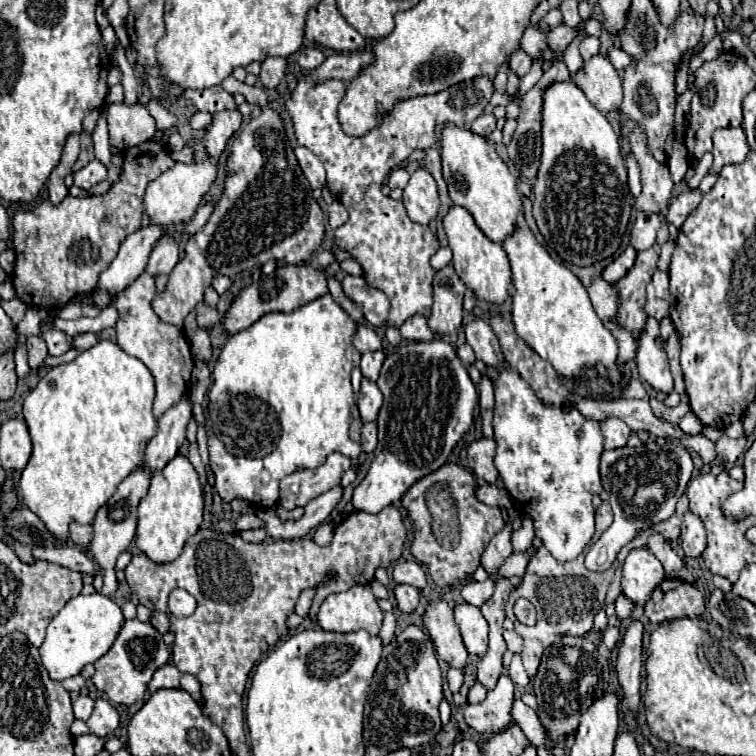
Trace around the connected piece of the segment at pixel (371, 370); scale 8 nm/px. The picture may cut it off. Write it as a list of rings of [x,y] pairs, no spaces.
[[[374,351],[374,353],[368,353],[368,355],[362,355],[362,363],[360,363],[360,369],[362,369],[362,375],[376,381],[378,379],[378,373],[380,373],[380,367],[384,363],[384,353],[382,351]]]

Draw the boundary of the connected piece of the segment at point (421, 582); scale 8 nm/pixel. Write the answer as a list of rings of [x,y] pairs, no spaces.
[[[396,561],[392,569],[392,579],[396,583],[408,583],[412,587],[422,589],[426,585],[426,573],[416,561]]]

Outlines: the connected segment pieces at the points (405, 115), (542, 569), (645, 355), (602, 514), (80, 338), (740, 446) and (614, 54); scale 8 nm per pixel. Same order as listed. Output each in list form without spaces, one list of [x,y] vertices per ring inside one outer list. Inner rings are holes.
[[[306,75],[286,101],[286,107],[294,123],[298,143],[310,149],[324,163],[328,189],[348,209],[350,219],[336,229],[336,245],[348,251],[352,259],[362,265],[364,279],[370,287],[376,287],[388,295],[390,313],[386,327],[400,327],[416,313],[424,317],[430,315],[434,279],[430,257],[440,245],[436,235],[426,225],[418,225],[408,219],[402,201],[384,197],[380,187],[390,171],[400,167],[412,151],[430,149],[436,139],[436,129],[442,125],[454,123],[458,127],[470,127],[472,121],[484,113],[484,107],[494,93],[494,83],[490,77],[480,75],[434,95],[402,101],[382,119],[378,129],[364,137],[348,137],[340,129],[336,107],[342,101],[344,91],[346,85],[342,81],[314,85]]]
[[[544,545],[540,549],[536,549],[536,553],[532,555],[532,559],[528,563],[522,583],[510,593],[510,599],[506,603],[506,617],[514,621],[514,631],[524,639],[520,655],[522,655],[526,673],[530,677],[534,677],[538,671],[542,651],[546,647],[550,647],[556,639],[560,639],[564,635],[582,637],[582,635],[586,635],[586,631],[592,629],[594,615],[598,613],[598,609],[606,607],[604,597],[606,597],[608,585],[612,583],[612,575],[614,575],[614,569],[604,571],[604,573],[588,571],[584,567],[584,552],[582,555],[578,555],[574,561],[562,563],[562,561],[554,559]],[[518,597],[526,597],[532,601],[534,607],[538,607],[538,623],[534,627],[522,627],[516,621],[516,617],[512,613],[512,605]]]
[[[650,317],[646,323],[646,331],[638,339],[636,365],[638,365],[640,377],[646,383],[650,383],[658,391],[670,393],[674,383],[672,383],[672,373],[668,367],[668,359],[666,359],[666,351],[664,351],[664,343],[660,339],[658,327],[660,327],[658,321]]]
[[[602,501],[602,505],[595,508],[595,535],[592,542],[596,542],[600,533],[606,531],[610,525],[612,525],[612,509],[608,501]]]
[[[88,331],[88,333],[78,333],[78,335],[74,335],[70,347],[78,349],[78,351],[86,351],[88,347],[92,347],[92,345],[96,345],[96,343],[98,343],[98,333]]]
[[[722,435],[714,445],[716,445],[716,451],[718,451],[718,459],[722,459],[724,463],[732,465],[744,453],[744,449],[746,449],[746,437],[732,439],[728,435]]]
[[[610,47],[608,53],[606,53],[606,59],[616,67],[618,73],[622,73],[622,69],[630,63],[630,57],[622,49],[618,49],[618,47]]]

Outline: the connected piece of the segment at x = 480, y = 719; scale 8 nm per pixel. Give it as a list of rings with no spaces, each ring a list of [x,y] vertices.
[[[502,675],[498,679],[496,689],[488,693],[484,703],[464,707],[464,719],[478,733],[492,735],[504,731],[512,723],[510,717],[512,703],[514,703],[514,683],[508,675]]]

